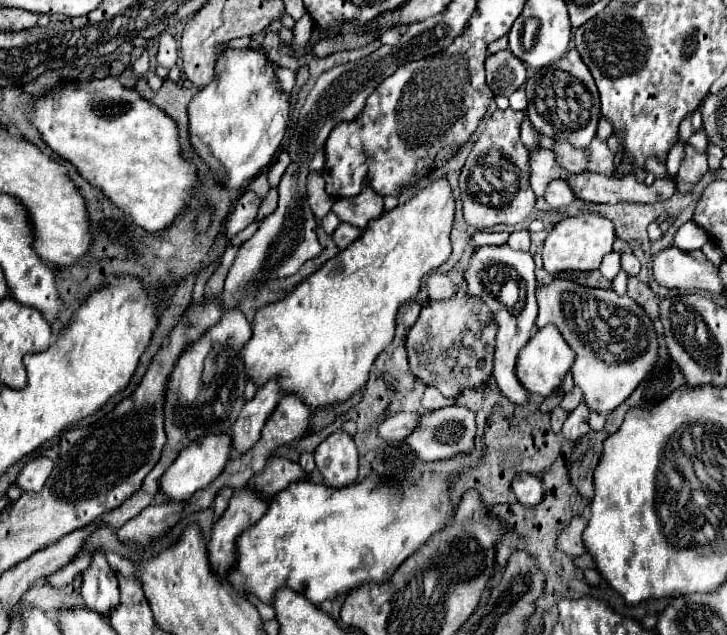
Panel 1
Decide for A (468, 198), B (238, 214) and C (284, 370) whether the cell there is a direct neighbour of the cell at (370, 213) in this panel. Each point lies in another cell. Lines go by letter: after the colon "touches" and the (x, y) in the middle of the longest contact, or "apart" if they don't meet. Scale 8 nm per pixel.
A: apart
B: apart
C: touches (372, 220)

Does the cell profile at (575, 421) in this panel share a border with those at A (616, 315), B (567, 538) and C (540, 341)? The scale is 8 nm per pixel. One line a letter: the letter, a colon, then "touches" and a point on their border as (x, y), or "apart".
A: touches (587, 405)
B: apart
C: apart

